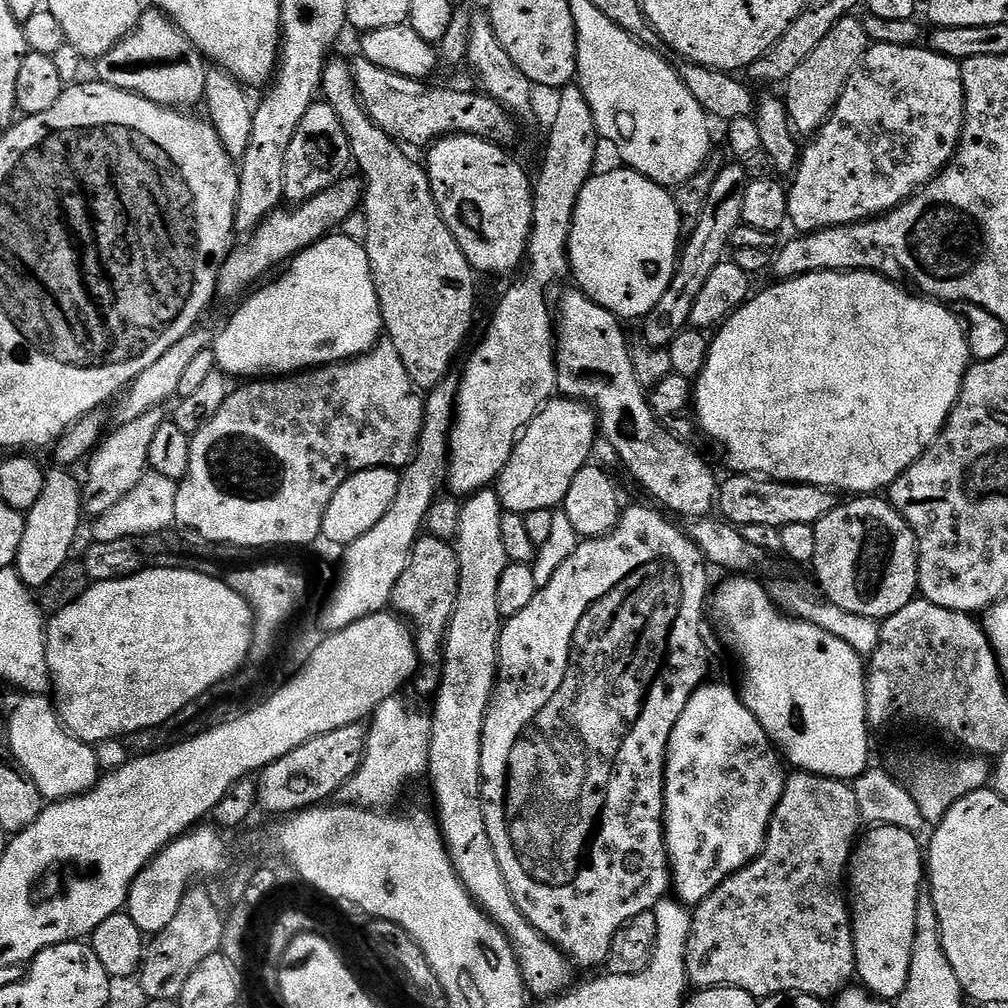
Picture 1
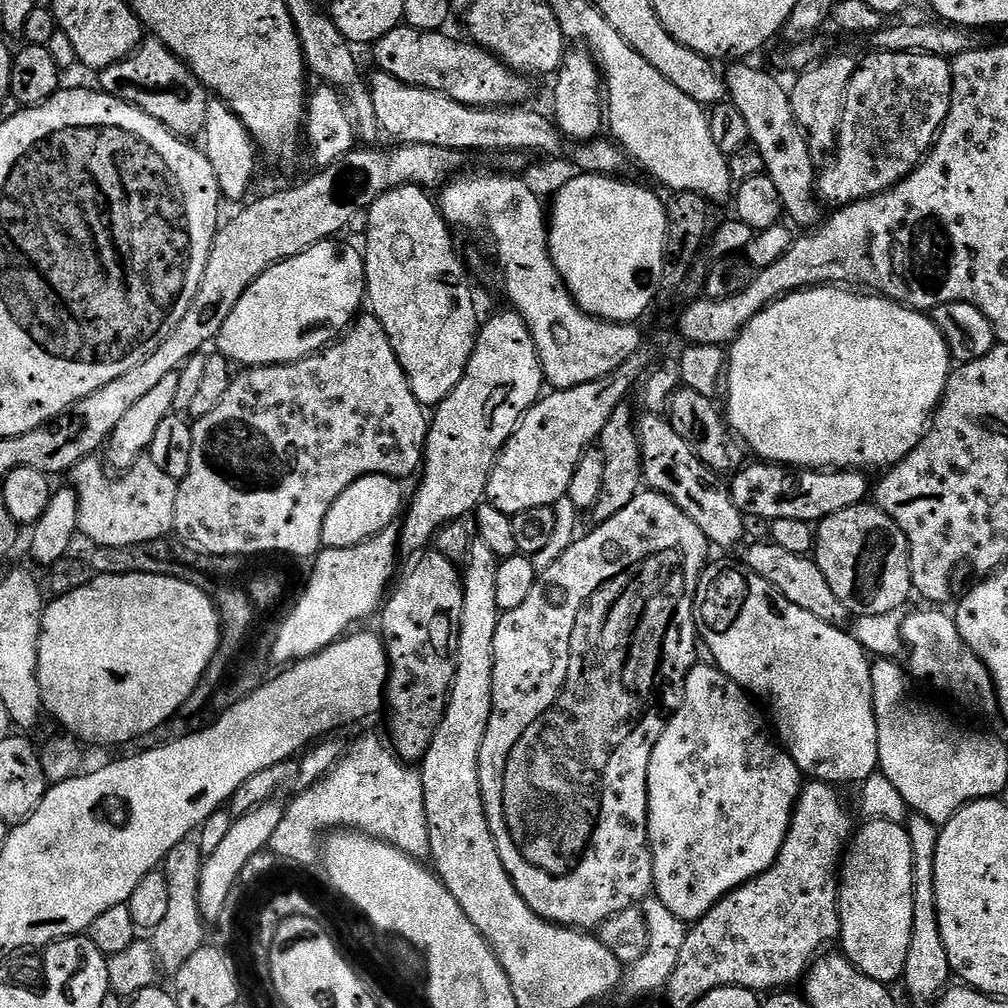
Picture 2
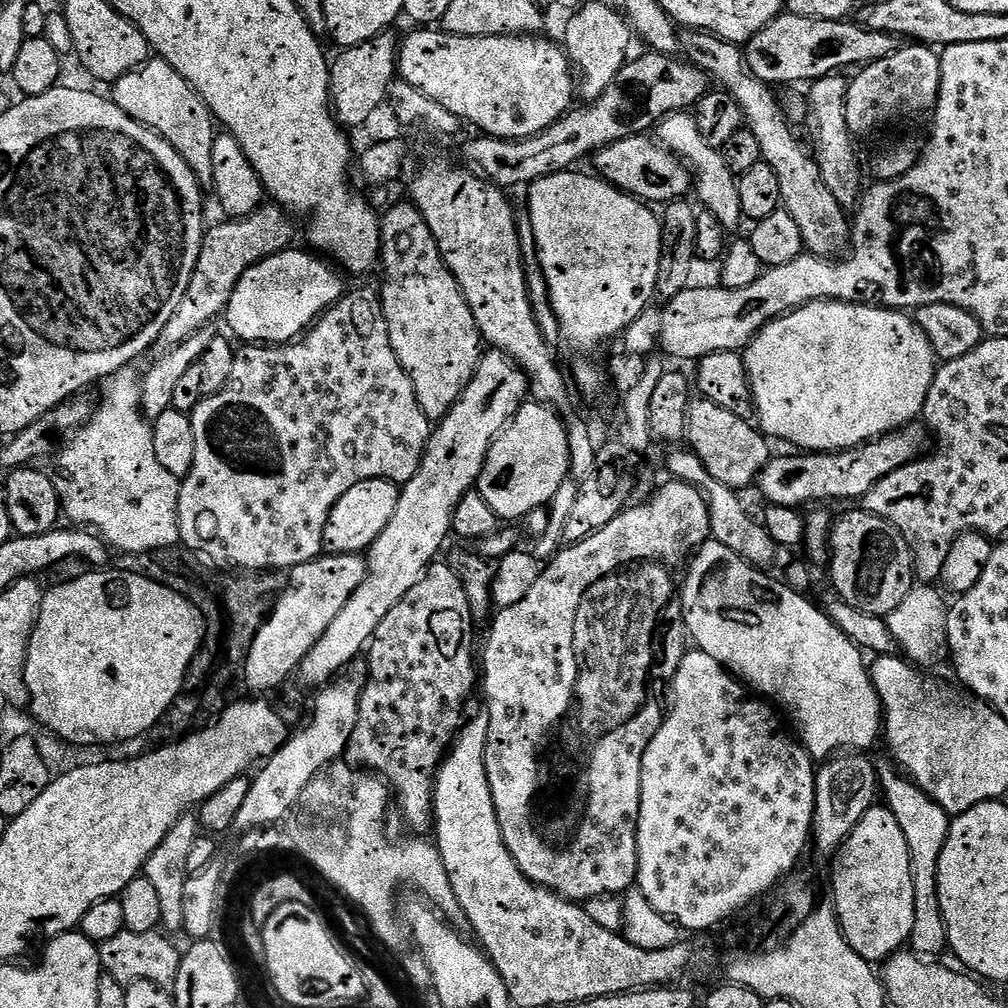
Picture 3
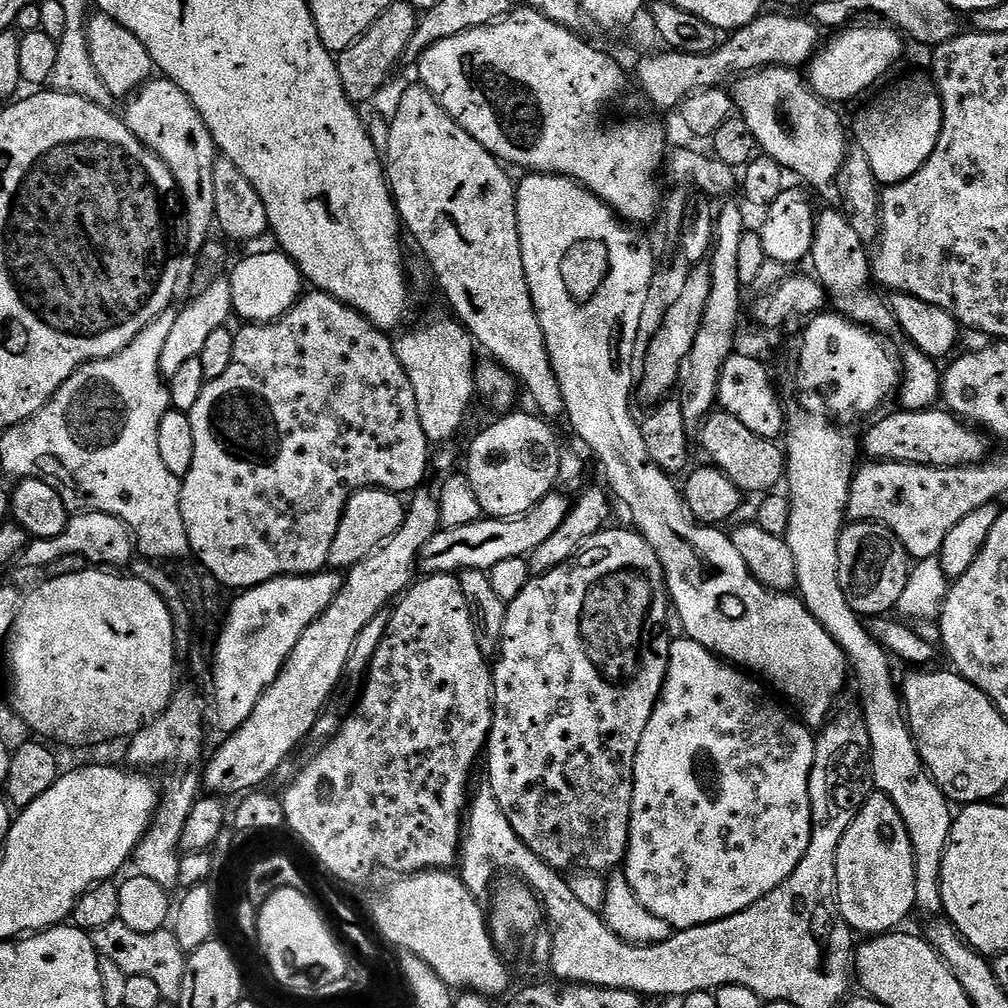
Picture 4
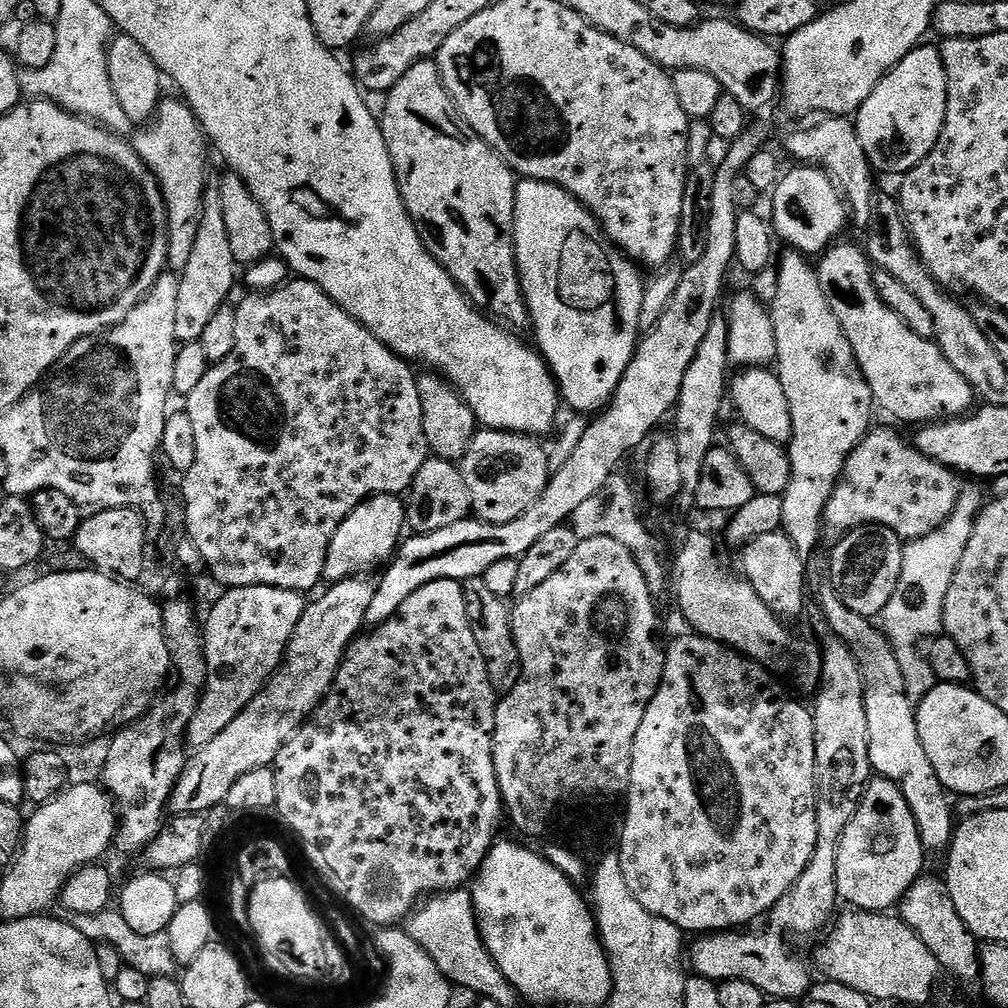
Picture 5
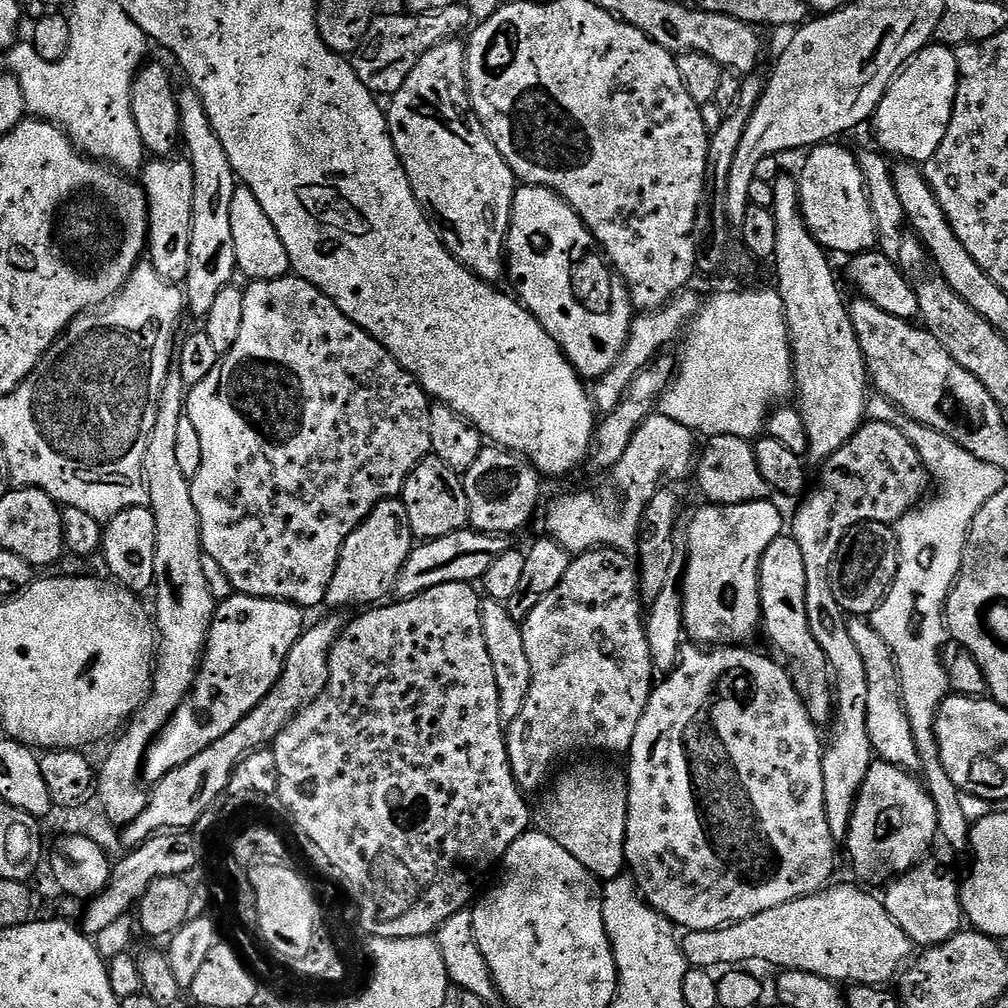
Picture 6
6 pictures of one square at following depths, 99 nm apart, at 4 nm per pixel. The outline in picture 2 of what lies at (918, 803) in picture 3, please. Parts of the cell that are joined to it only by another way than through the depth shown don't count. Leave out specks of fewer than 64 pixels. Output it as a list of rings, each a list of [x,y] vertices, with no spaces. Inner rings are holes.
[[[913,815],[907,821],[906,827],[912,847],[914,926],[910,938],[910,950],[906,954],[902,984],[905,984],[916,996],[933,995],[932,997],[935,997],[949,983],[949,981],[947,982],[948,976],[953,975],[953,970],[948,965],[948,951],[942,942],[942,930],[938,922],[936,883],[934,882],[934,862],[936,861],[936,847],[940,834],[937,825],[931,824],[924,816]]]

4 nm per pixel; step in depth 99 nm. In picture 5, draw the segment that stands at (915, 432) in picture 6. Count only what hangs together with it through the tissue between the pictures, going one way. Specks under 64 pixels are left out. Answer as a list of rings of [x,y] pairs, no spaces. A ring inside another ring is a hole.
[[[976,488],[961,491],[960,501],[956,504],[950,518],[936,532],[926,534],[921,540],[911,541],[905,547],[902,562],[902,578],[898,582],[898,590],[894,590],[894,598],[885,606],[882,613],[882,631],[888,643],[896,651],[898,666],[902,666],[902,678],[906,678],[906,690],[913,702],[919,702],[937,684],[934,670],[930,670],[930,662],[926,662],[921,645],[929,636],[939,636],[944,632],[944,603],[950,590],[950,582],[954,582],[954,574],[958,570],[958,562],[962,562],[962,554],[966,550],[966,542],[970,542],[970,534],[977,516],[980,515],[982,499]]]

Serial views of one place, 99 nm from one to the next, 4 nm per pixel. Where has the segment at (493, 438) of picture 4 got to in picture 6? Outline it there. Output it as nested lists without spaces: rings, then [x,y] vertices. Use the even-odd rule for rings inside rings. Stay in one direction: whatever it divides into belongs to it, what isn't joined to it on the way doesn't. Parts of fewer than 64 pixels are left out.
[[[485,446],[478,454],[478,462],[463,473],[462,479],[468,499],[468,522],[477,532],[516,532],[526,527],[536,512],[542,477],[525,457],[506,448]]]

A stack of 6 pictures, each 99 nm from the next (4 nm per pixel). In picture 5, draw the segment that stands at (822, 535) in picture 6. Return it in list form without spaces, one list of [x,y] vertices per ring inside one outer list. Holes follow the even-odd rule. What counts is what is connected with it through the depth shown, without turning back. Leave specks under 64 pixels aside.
[[[869,434],[850,454],[840,481],[836,483],[834,494],[824,511],[824,536],[827,539],[830,538],[829,541],[835,542],[841,536],[848,535],[864,524],[886,526],[890,530],[894,530],[894,534],[898,534],[900,539],[905,542],[921,540],[926,534],[936,532],[941,528],[960,501],[961,477],[953,469],[944,464],[930,462],[927,456],[923,456],[912,446],[908,446],[908,449],[905,450],[904,460],[895,460],[892,456],[884,457],[883,450],[876,448],[879,444],[879,438],[875,434]],[[816,610],[813,611],[812,628],[816,631],[816,636],[820,639],[819,653],[820,653],[820,666],[818,669],[818,676],[820,675],[820,693],[816,696],[816,704],[811,705],[812,717],[814,718],[814,742],[816,743],[816,813],[818,814],[818,842],[814,850],[814,858],[810,862],[810,866],[798,878],[798,882],[794,882],[794,886],[790,886],[788,893],[772,907],[772,911],[767,913],[766,921],[768,925],[765,928],[760,928],[757,932],[748,932],[743,936],[743,931],[740,930],[725,930],[715,934],[704,934],[699,937],[700,940],[696,945],[691,945],[690,956],[692,952],[692,969],[691,971],[697,976],[705,976],[717,982],[726,980],[745,980],[746,982],[753,983],[758,986],[758,990],[762,990],[765,997],[775,998],[778,1000],[794,1000],[799,1001],[801,998],[808,995],[808,989],[814,983],[814,977],[808,973],[808,968],[799,960],[798,957],[792,953],[792,948],[788,945],[788,935],[793,932],[796,936],[812,936],[815,932],[823,933],[829,927],[830,921],[833,919],[834,913],[837,911],[836,904],[838,905],[838,897],[836,895],[836,871],[838,870],[838,846],[842,842],[842,834],[846,830],[846,826],[850,826],[850,818],[854,818],[854,814],[858,810],[858,806],[864,797],[864,789],[867,788],[869,780],[873,779],[874,773],[872,770],[872,763],[870,762],[870,729],[866,726],[866,698],[864,697],[864,683],[862,682],[862,674],[858,670],[858,662],[854,658],[854,654],[850,650],[850,646],[846,646],[846,642],[841,636],[836,636],[832,632],[832,627],[824,620],[824,613]]]

